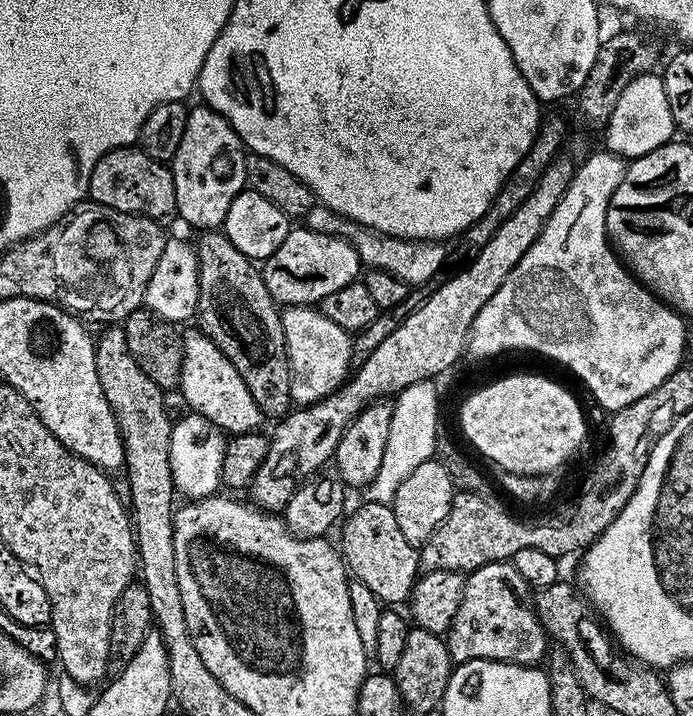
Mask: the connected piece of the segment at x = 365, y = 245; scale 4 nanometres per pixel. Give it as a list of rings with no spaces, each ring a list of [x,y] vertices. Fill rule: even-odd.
[[[319,202],[313,203],[306,217],[306,227],[311,232],[321,232],[327,236],[342,238],[358,254],[361,265],[368,270],[382,270],[386,274],[394,274],[394,278],[402,278],[410,286],[424,284],[438,274],[445,267],[444,259],[448,252],[439,240],[403,240],[397,236],[391,236],[385,232],[379,232],[373,228],[367,228],[365,224],[354,222],[334,210],[330,206]]]

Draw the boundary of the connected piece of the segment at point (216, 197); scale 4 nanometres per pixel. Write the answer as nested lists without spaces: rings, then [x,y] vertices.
[[[199,106],[188,114],[186,130],[170,161],[179,219],[199,230],[216,230],[223,225],[230,202],[246,187],[246,149],[238,134],[213,108]]]

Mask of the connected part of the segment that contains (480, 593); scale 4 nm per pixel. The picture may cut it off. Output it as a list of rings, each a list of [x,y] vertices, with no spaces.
[[[511,562],[483,564],[467,573],[462,590],[462,606],[458,606],[458,614],[454,614],[454,622],[446,633],[453,665],[465,664],[471,660],[506,660],[509,664],[539,665],[549,651],[550,637],[541,626],[535,611],[529,605],[528,608],[524,605],[524,595],[529,595],[529,592],[528,585],[518,570],[514,570]]]

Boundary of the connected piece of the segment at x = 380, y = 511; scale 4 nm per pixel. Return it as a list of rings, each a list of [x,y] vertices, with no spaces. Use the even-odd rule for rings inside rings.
[[[364,502],[361,508],[347,513],[339,529],[338,548],[344,557],[345,565],[355,579],[362,581],[374,590],[381,605],[400,606],[412,595],[418,577],[421,575],[418,548],[406,542],[405,535],[398,527],[398,518],[386,504]],[[348,520],[348,521],[347,521]]]

